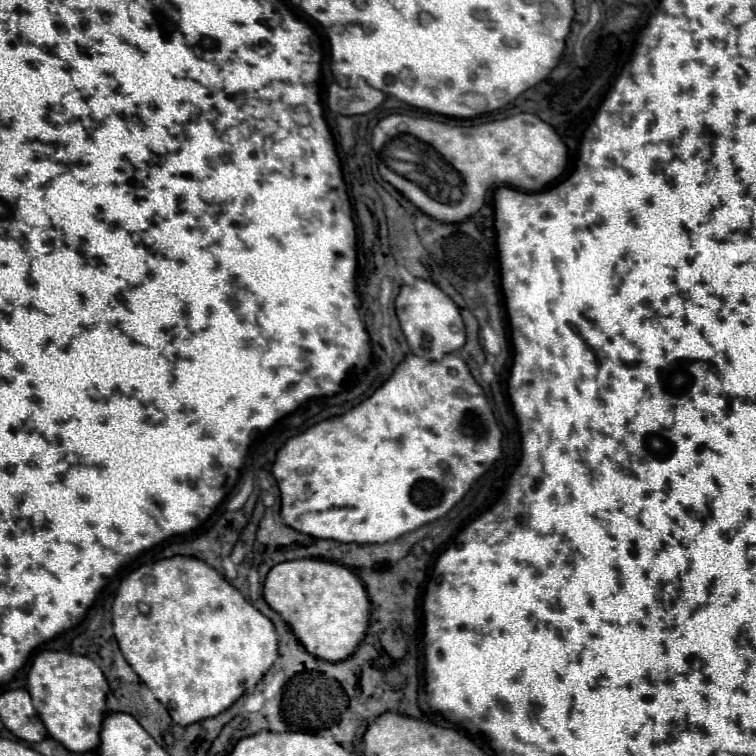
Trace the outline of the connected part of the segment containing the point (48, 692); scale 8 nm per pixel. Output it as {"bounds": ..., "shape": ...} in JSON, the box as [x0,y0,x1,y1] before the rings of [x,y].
{"bounds":[28,652,108,752],"shape":[[[40,652],[28,674],[28,692],[50,738],[58,740],[70,752],[90,752],[98,748],[98,734],[106,714],[108,682],[90,658],[70,652]]]}

